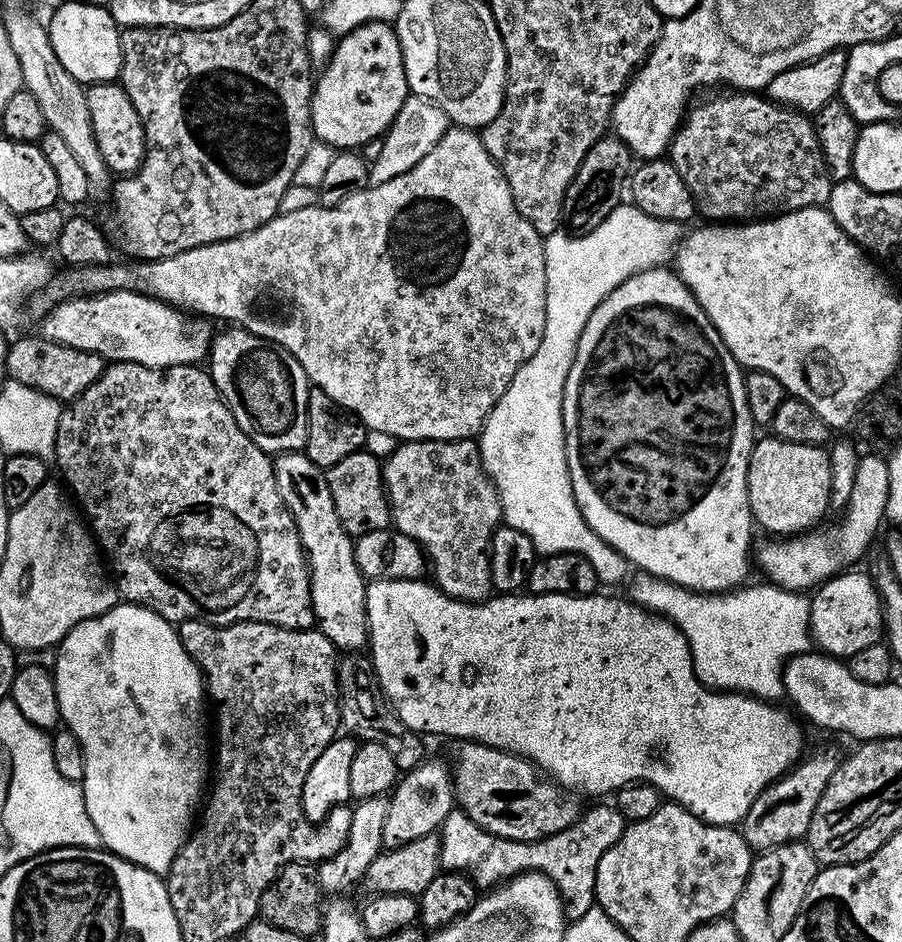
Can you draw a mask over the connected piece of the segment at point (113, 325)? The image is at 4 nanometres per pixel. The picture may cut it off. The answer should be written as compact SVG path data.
M143 292L82 295L61 300L55 307L44 320L42 335L78 350L90 350L108 362L121 360L151 368L200 364L212 346L214 332L208 329L207 319L189 318L181 309Z

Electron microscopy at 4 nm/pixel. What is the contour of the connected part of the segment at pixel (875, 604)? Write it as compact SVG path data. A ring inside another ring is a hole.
M845 570L824 581L811 597L810 626L815 647L837 658L853 656L882 640L884 614L878 590L867 571L852 571L856 570Z

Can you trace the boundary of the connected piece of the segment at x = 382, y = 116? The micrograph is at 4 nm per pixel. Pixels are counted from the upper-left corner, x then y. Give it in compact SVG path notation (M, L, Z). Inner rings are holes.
M370 22L350 30L335 41L332 57L319 69L312 90L312 130L315 139L333 150L360 150L363 144L379 141L394 122L402 102L410 95L406 70L402 62L402 46L392 24Z

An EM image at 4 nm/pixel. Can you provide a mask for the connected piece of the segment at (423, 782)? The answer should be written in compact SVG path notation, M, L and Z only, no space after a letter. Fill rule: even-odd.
M425 759L414 770L403 773L390 793L384 827L384 848L397 848L414 838L431 836L443 824L456 804L456 793L452 791L452 774L447 763Z

